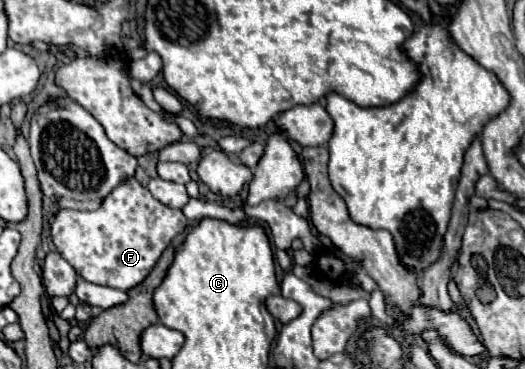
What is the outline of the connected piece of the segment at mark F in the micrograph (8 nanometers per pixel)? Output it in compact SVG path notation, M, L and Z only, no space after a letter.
M133 178L115 188L93 212L59 212L51 224L51 238L57 252L75 268L77 276L127 292L147 278L171 238L183 232L185 226L187 218L181 210L167 208Z

